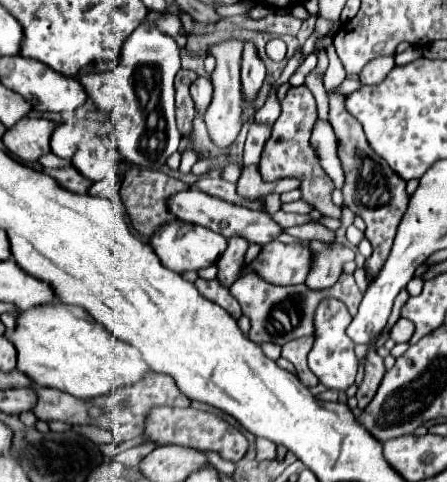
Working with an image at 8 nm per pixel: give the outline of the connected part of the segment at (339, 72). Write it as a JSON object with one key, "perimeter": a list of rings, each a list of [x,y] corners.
{"perimeter":[[[332,43],[326,47],[326,53],[328,53],[328,59],[330,59],[330,65],[328,65],[328,71],[324,75],[324,87],[326,87],[326,91],[332,91],[344,81],[346,71],[344,71],[344,67],[342,67]]]}

